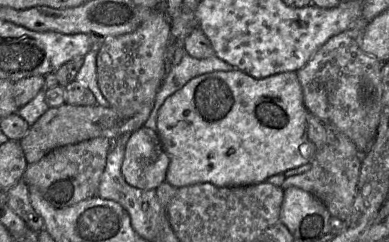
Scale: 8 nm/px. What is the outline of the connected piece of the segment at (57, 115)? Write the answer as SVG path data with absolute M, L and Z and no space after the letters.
M62 104L49 109L30 127L27 134L19 141L28 164L33 164L42 159L52 150L90 140L96 137L117 139L125 133L133 133L141 128L148 119L151 108L145 107L131 117L120 115L112 107L74 106Z

